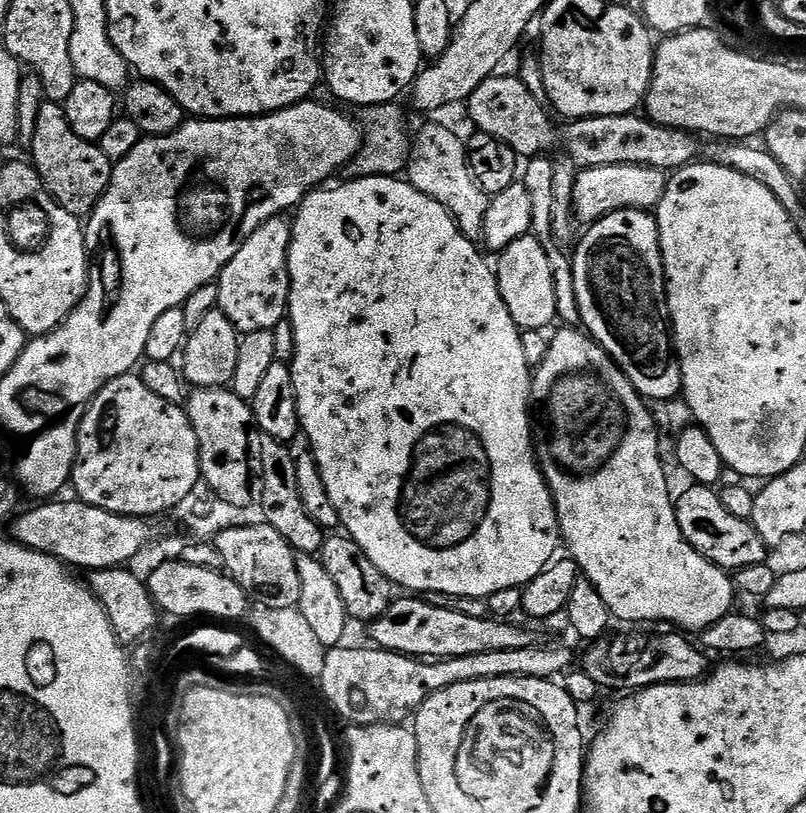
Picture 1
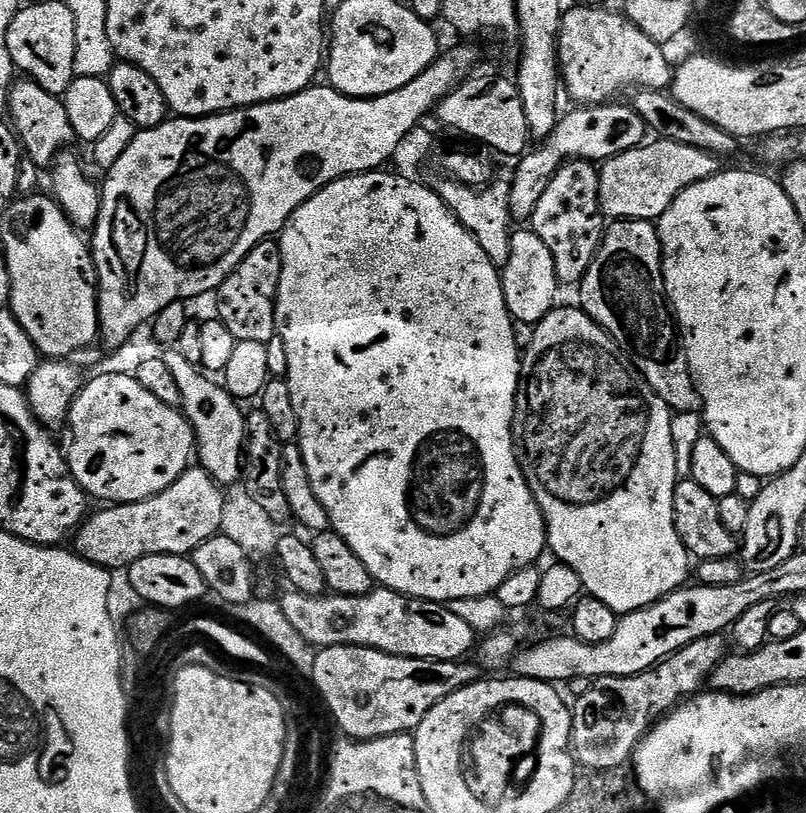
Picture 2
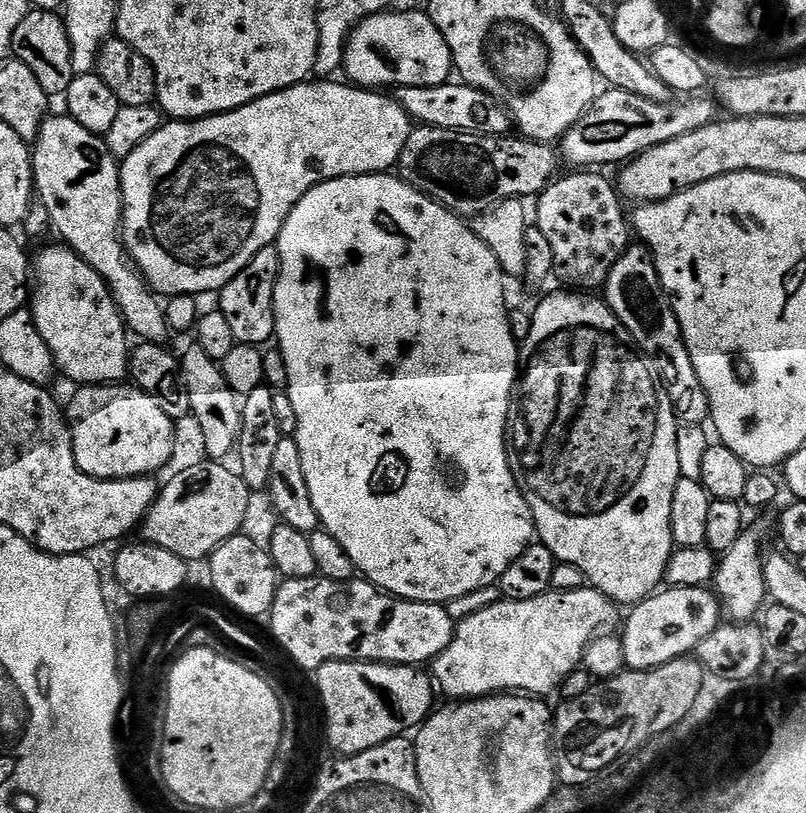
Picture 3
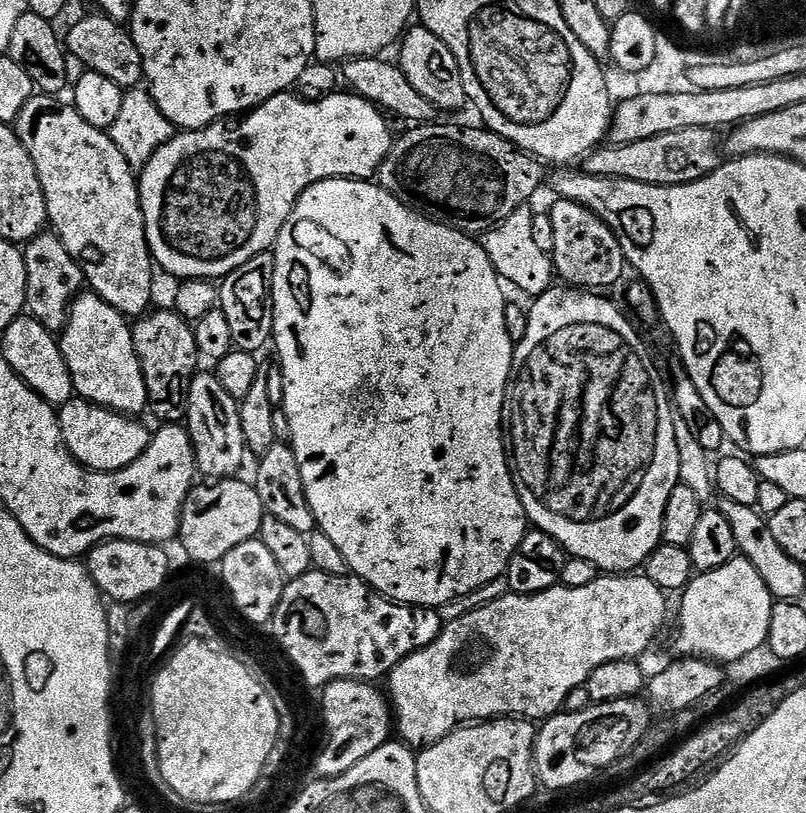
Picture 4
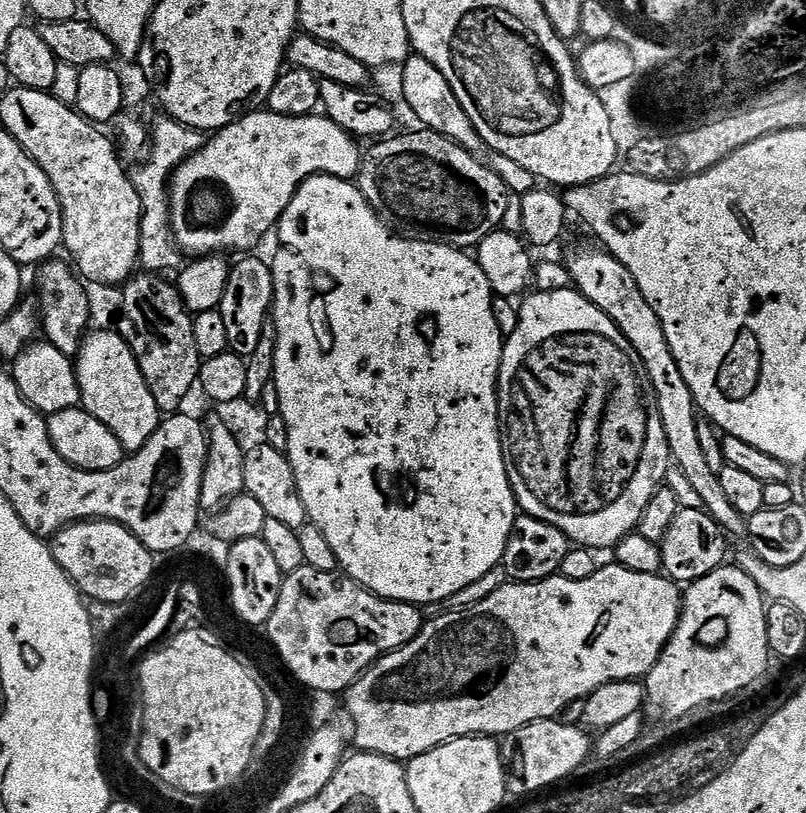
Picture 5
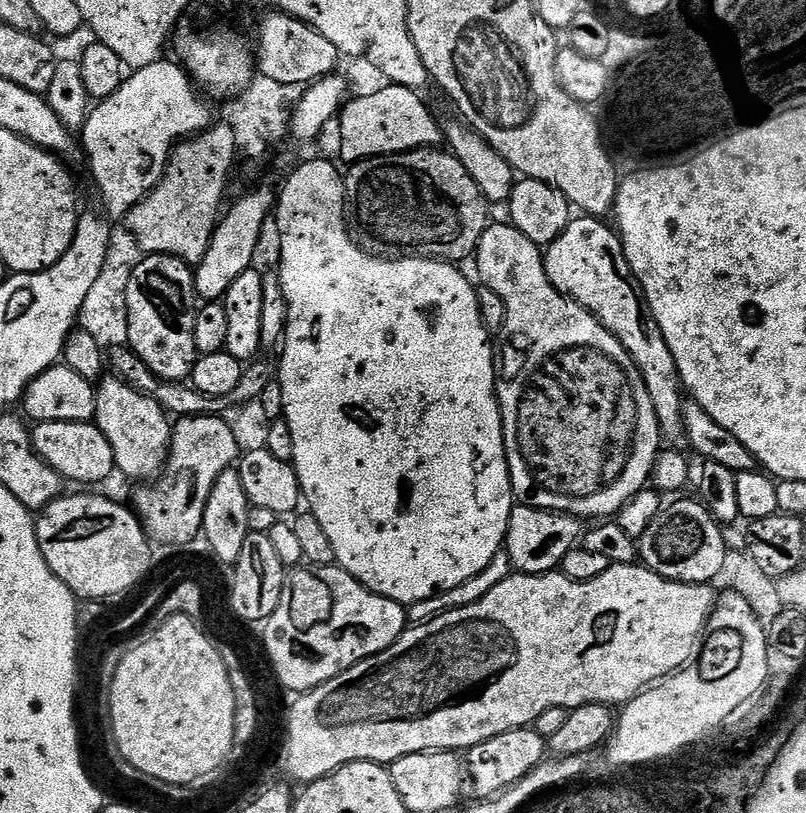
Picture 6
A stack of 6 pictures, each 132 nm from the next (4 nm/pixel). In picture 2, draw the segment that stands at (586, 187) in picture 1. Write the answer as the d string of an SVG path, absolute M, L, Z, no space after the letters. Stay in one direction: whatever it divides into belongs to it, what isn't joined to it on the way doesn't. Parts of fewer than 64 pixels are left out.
M656 138L653 144L651 142L642 143L637 148L620 152L599 165L600 208L604 216L613 221L659 221L660 216L666 214L666 210L674 202L674 198L678 198L678 194L682 194L682 190L694 186L699 180L715 176L717 172L721 171L720 160L721 157L717 153L706 148L699 148L697 144L683 144L677 140L663 138Z

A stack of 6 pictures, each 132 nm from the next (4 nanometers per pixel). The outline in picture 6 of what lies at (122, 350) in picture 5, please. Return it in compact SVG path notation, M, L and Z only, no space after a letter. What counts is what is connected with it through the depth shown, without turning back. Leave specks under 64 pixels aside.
M108 374L99 381L96 388L96 427L106 434L110 450L114 450L116 472L129 476L136 482L148 482L161 475L164 461L168 459L168 449L172 447L173 425L164 407L150 394L130 387L125 380L115 374Z

